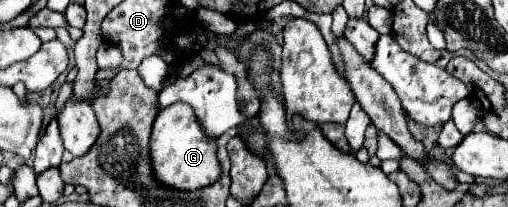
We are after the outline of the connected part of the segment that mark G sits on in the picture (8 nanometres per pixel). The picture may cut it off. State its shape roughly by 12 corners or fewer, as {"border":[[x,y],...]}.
{"border":[[186,103],[152,125],[154,179],[196,191],[220,177],[210,143]]}

